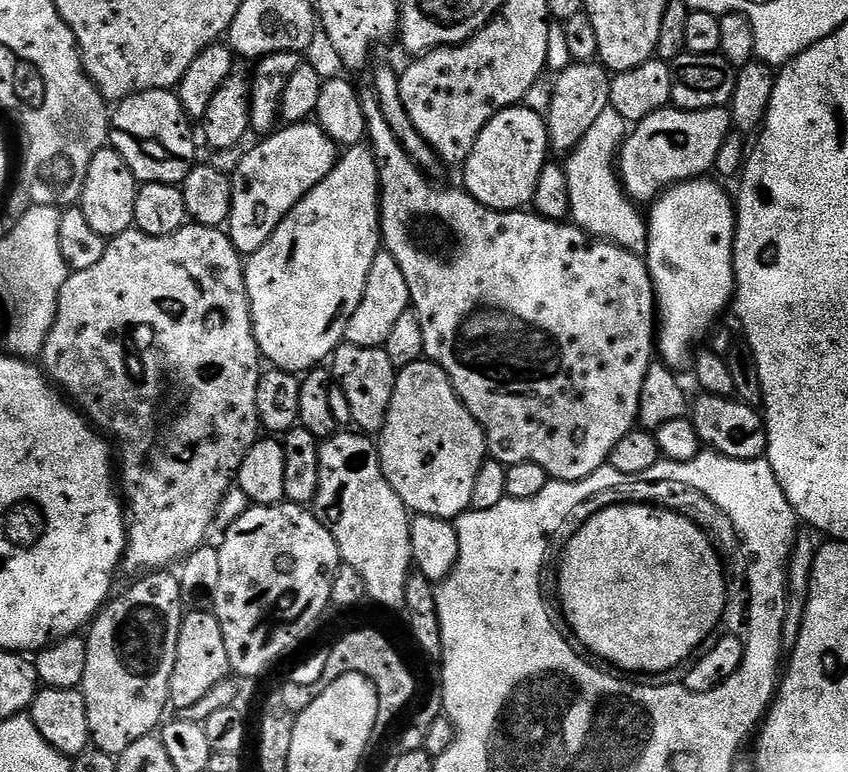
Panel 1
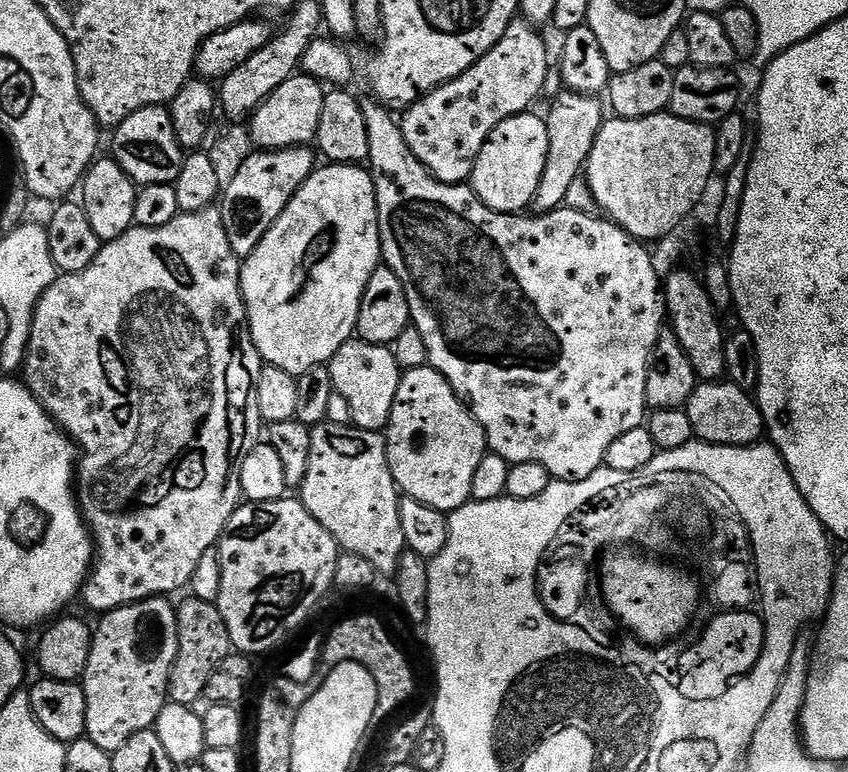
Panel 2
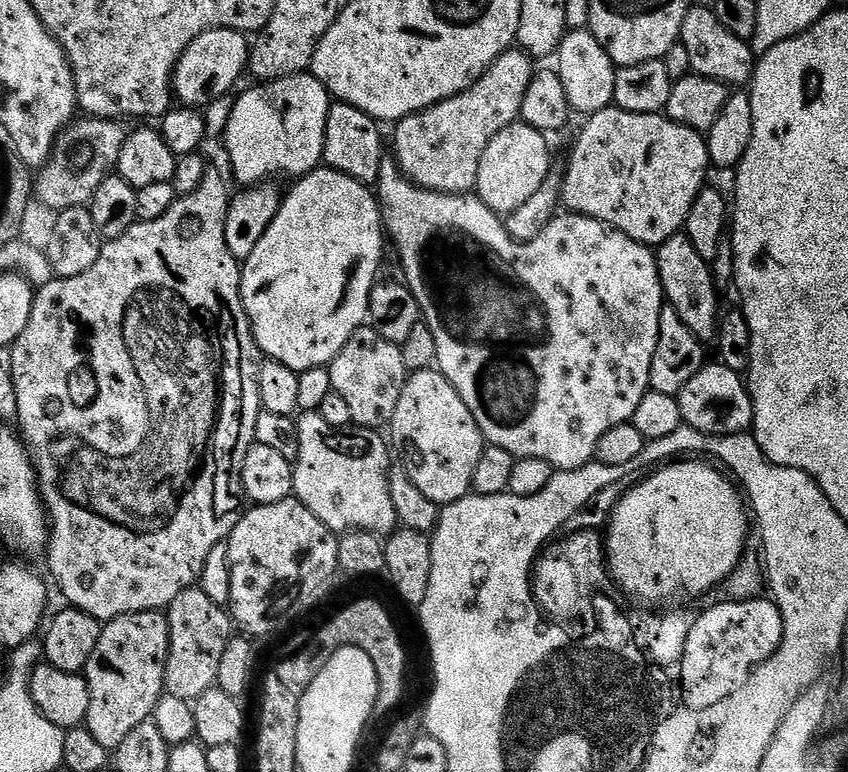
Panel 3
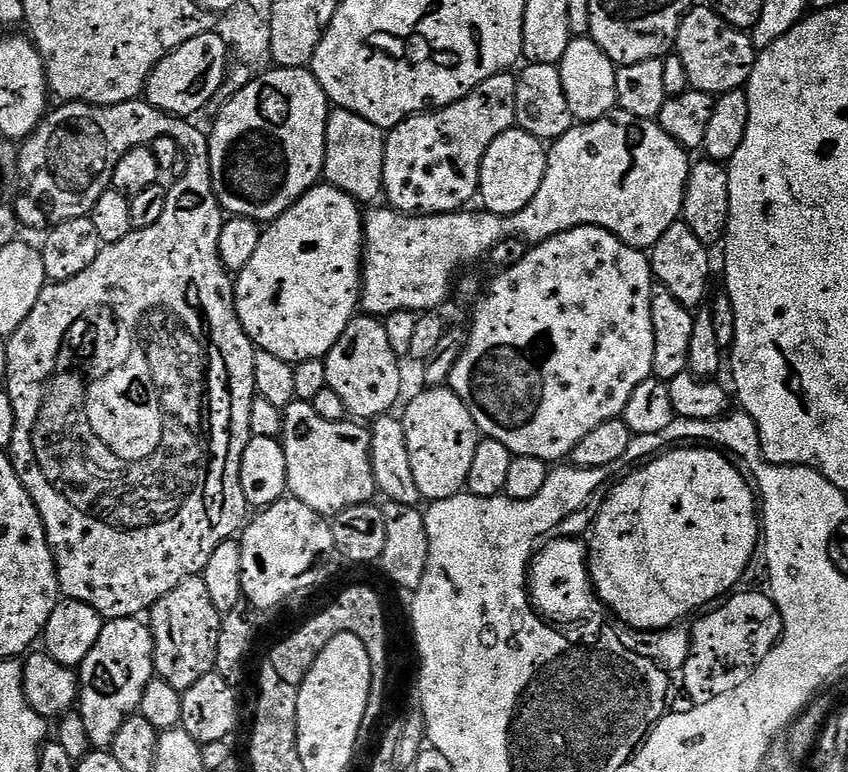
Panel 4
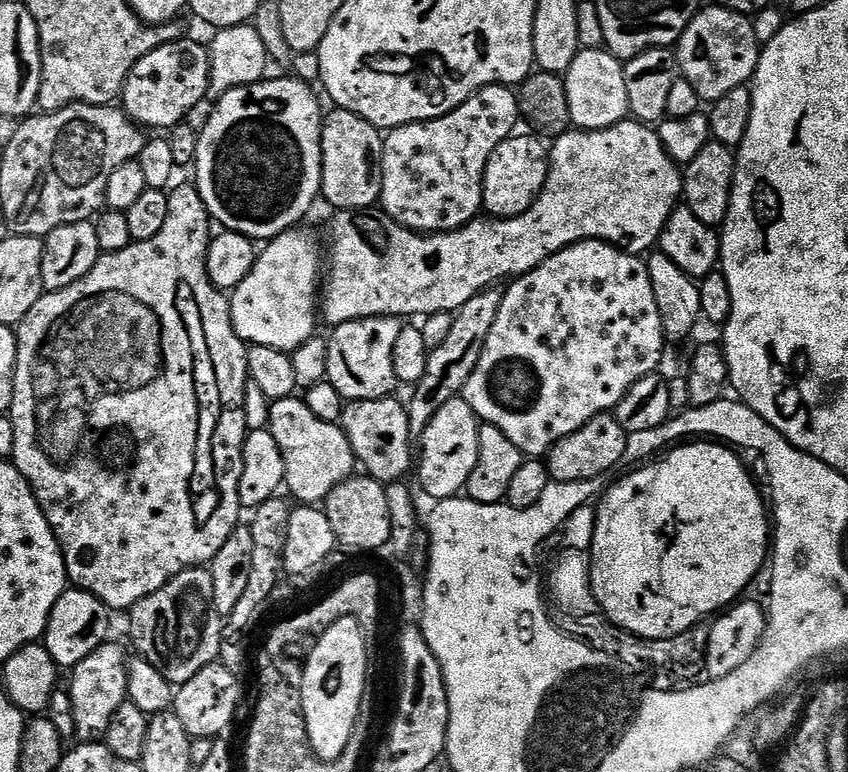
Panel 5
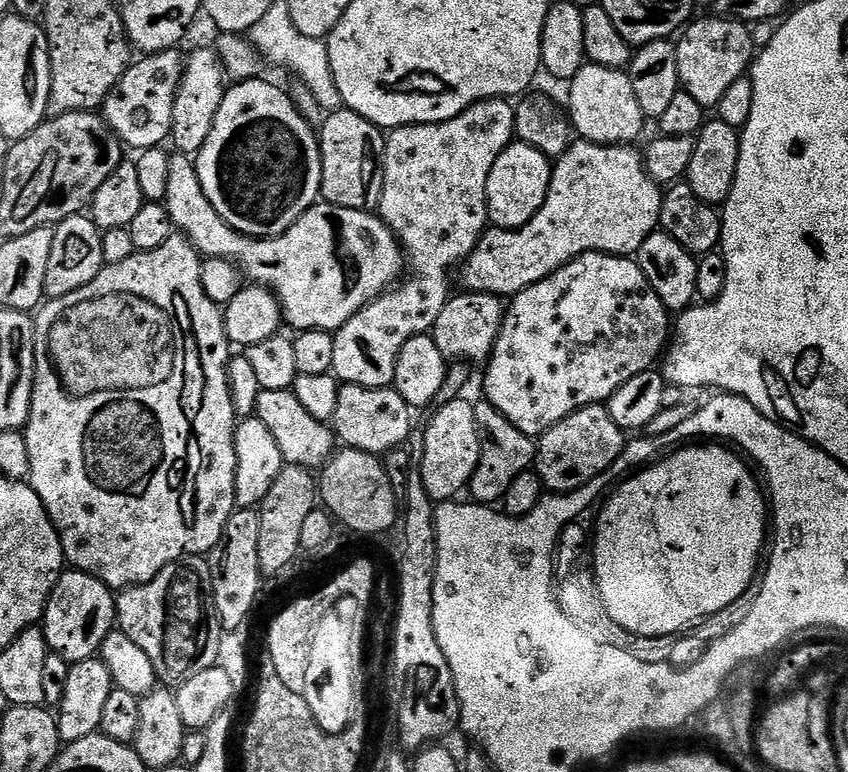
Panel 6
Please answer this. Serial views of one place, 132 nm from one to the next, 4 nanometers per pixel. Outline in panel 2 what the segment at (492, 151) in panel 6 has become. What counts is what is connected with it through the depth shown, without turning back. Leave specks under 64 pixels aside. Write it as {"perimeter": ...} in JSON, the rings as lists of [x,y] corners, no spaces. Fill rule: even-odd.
{"perimeter":[[[517,18],[509,24],[506,34],[488,51],[470,70],[466,70],[458,78],[454,78],[426,93],[416,104],[412,104],[403,113],[399,121],[402,134],[410,146],[410,150],[424,164],[429,174],[444,184],[463,184],[469,179],[476,165],[478,154],[482,154],[482,146],[490,138],[494,129],[506,122],[506,118],[520,116],[529,111],[532,103],[540,96],[544,83],[548,80],[548,48],[533,25]],[[359,338],[346,341],[334,353],[327,363],[335,395],[346,398],[346,406],[350,406],[351,423],[362,430],[383,433],[390,422],[390,414],[394,410],[394,398],[398,394],[398,386],[402,375],[402,366],[394,358],[391,347],[383,344],[371,344]]]}

